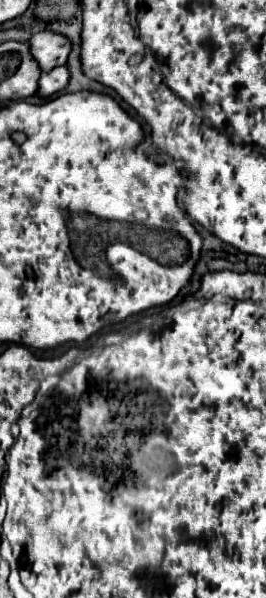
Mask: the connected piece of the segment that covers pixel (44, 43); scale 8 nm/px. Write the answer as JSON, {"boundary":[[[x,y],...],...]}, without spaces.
{"boundary":[[[38,32],[30,38],[30,54],[38,62],[42,72],[50,72],[56,66],[64,66],[70,54],[70,40],[54,32]]]}

